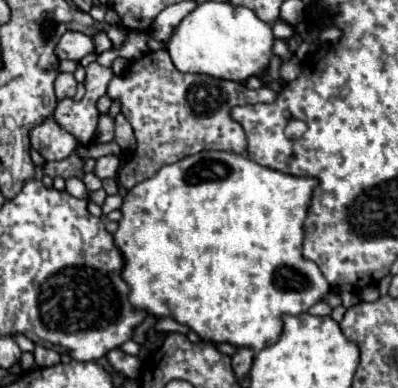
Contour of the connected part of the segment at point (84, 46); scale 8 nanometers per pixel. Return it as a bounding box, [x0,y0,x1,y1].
[54,30,94,60]

